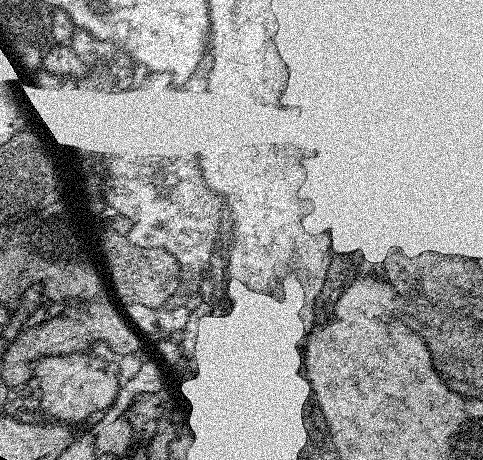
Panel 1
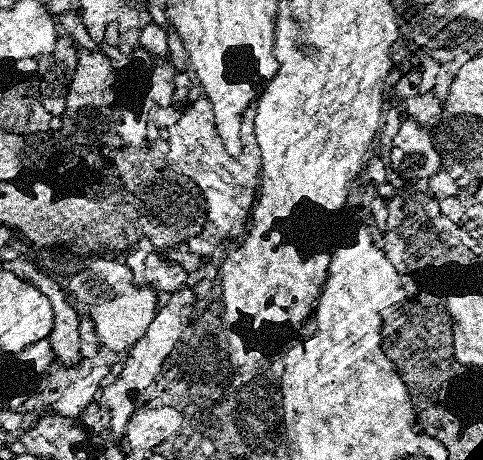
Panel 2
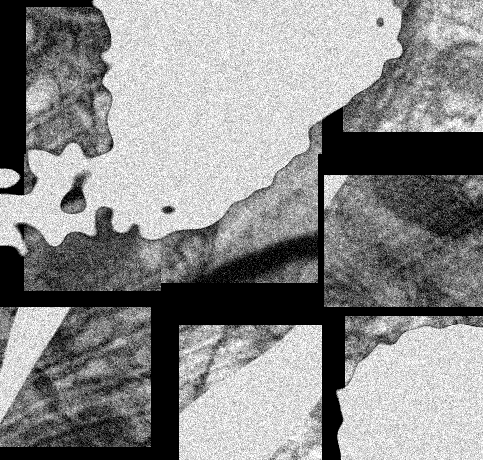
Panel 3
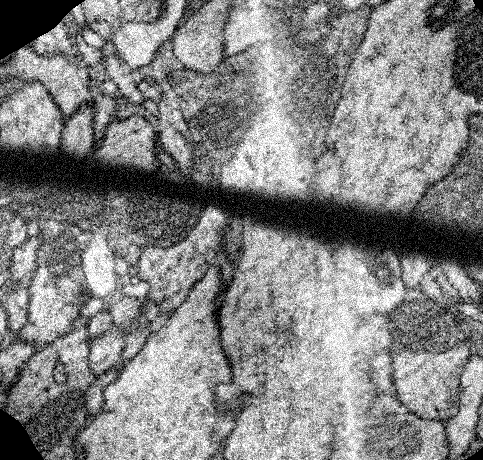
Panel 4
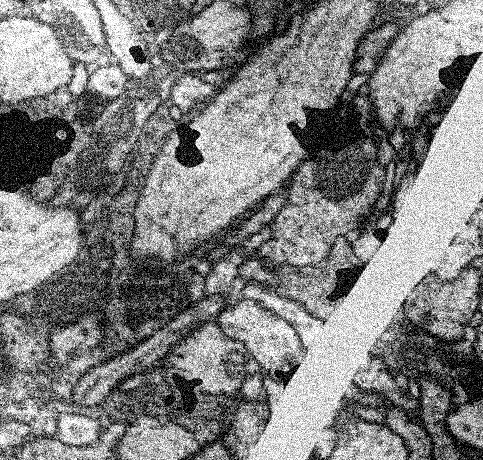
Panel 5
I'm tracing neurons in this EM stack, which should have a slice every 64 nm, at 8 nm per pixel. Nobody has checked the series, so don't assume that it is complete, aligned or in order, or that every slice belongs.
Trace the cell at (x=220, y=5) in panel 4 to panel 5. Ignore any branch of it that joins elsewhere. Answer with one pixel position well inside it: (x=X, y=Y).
(x=158, y=445)

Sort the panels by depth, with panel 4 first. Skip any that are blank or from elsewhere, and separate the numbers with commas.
4, 2, 3, 1, 5

